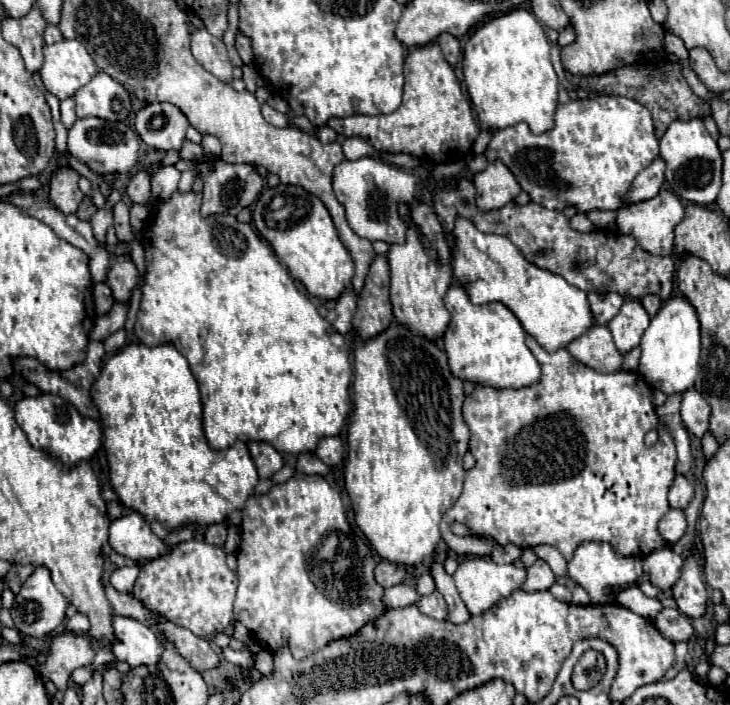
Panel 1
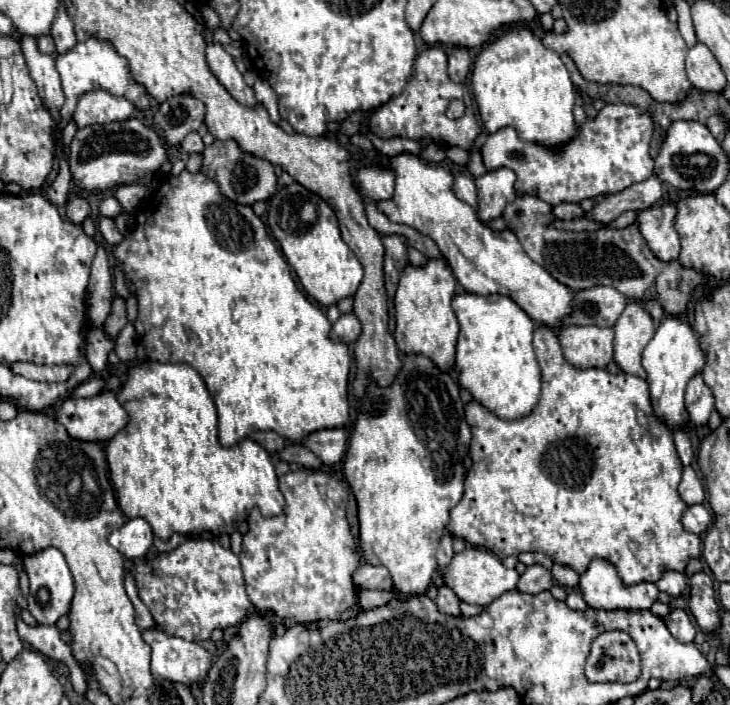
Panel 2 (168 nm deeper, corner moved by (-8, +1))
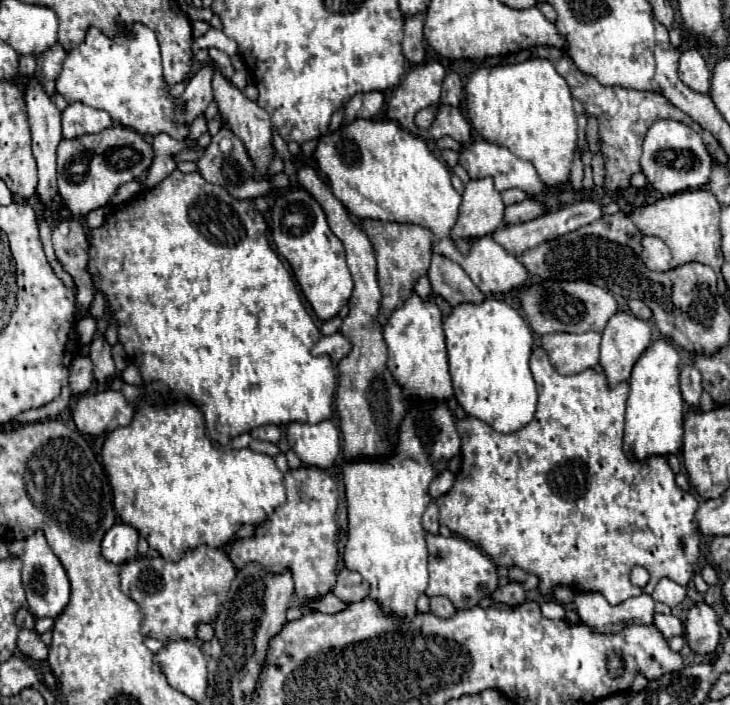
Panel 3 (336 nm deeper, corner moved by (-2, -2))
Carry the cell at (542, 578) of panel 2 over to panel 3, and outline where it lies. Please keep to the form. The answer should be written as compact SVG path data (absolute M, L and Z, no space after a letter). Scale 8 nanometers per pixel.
M509 582L501 588L497 588L491 596L493 596L493 600L497 600L501 604L517 606L525 600L525 586L523 586L523 582Z

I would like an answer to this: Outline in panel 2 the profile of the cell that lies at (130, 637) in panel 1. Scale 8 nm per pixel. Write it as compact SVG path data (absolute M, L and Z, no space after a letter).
M157 629L145 631L143 639L153 649L151 671L155 677L183 683L187 687L193 687L207 677L213 663L213 653L199 643L169 637Z

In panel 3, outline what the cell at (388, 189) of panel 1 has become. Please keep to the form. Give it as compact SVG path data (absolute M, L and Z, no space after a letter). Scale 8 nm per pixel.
M441 254L431 256L431 266L427 276L431 280L433 292L451 306L457 306L461 302L485 300L485 296L477 290L477 286L471 282L465 270Z

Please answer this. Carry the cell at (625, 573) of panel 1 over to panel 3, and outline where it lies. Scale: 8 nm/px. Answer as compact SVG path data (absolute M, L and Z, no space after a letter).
M577 592L575 610L595 632L611 634L627 624L653 624L653 598L649 594L633 596L617 606L611 606L599 592Z

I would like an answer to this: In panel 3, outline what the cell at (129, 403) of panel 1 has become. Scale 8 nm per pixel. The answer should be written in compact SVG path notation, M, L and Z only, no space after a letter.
M145 392L135 402L135 418L129 426L113 430L103 448L101 458L113 488L113 502L119 518L137 528L137 532L165 560L179 560L183 552L199 546L225 546L241 524L261 524L277 506L285 502L283 474L271 456L243 450L217 450L205 432L201 410L189 400L169 400L165 394Z

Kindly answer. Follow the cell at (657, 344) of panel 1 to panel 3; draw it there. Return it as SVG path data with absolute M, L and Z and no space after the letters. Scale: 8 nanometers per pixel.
M655 340L635 362L631 374L631 392L625 416L623 448L637 460L653 454L677 454L683 440L683 396L679 390L679 362L681 356L667 340Z

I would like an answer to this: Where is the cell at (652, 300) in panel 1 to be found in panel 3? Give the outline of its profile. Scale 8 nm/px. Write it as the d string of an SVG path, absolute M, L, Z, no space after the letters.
M631 300L631 302L629 302L629 308L631 308L631 312L633 312L637 318L643 318L643 320L649 320L649 318L651 318L651 310L649 310L641 300Z

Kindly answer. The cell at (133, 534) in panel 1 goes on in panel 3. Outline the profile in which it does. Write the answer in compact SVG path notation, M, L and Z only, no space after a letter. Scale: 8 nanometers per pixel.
M117 522L105 534L101 542L101 552L109 562L123 564L137 558L137 542L139 542L139 532L129 524Z

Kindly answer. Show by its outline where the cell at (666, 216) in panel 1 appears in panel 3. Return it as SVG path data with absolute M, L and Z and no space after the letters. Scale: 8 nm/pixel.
M643 236L641 260L645 262L647 268L657 270L657 272L665 272L665 270L671 268L669 266L669 262L671 262L671 250L667 248L667 244L661 238Z

